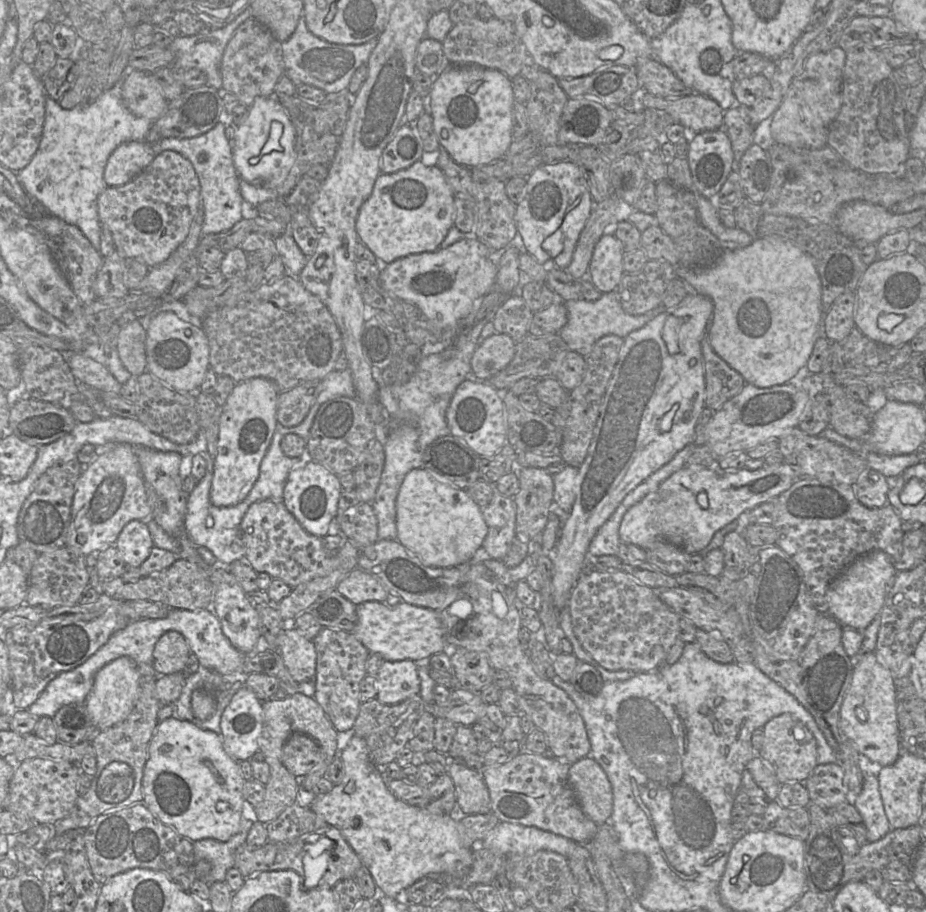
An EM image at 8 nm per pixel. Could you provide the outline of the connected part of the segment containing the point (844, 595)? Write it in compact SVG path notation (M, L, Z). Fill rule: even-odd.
M880 549L858 556L829 584L825 595L827 613L842 627L864 631L879 615L896 574L894 561Z

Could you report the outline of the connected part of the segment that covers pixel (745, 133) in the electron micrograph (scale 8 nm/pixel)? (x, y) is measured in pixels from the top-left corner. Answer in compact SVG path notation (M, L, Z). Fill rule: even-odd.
M735 104L723 114L722 129L730 139L733 151L732 170L737 173L743 154L754 140L755 127L751 124L749 109L750 107Z

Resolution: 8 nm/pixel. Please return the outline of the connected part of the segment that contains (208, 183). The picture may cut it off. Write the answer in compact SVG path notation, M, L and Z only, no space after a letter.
M219 121L211 130L199 136L163 138L153 144L156 153L165 150L176 151L192 163L199 178L204 207L201 239L210 234L227 231L242 219L244 199L240 192L240 177L233 163L231 143L225 135L225 127Z

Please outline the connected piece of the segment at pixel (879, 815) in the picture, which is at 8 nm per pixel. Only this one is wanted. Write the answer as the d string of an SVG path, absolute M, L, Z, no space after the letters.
M865 775L860 793L847 802L854 805L863 818L867 829L867 842L878 841L891 830L876 776Z

